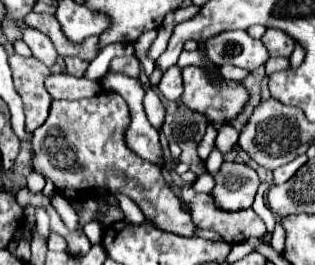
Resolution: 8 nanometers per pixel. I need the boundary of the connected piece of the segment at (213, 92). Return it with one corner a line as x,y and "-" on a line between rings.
184,67
184,93
182,101
192,111
198,111
210,119
216,127
220,123
232,121
244,107
248,99
248,91
238,81
212,85
206,73
200,67

